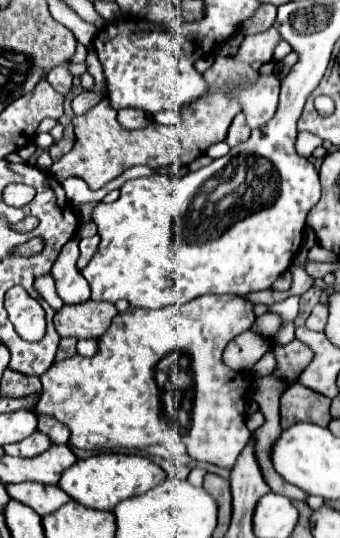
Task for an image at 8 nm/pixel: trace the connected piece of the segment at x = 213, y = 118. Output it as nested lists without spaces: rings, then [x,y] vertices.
[[[204,96],[202,100],[196,100],[194,104],[182,110],[184,122],[178,126],[150,124],[140,130],[124,130],[118,124],[116,112],[110,108],[108,98],[104,98],[90,112],[72,118],[76,144],[68,154],[64,154],[58,162],[52,164],[50,172],[60,182],[70,176],[76,176],[82,178],[92,190],[98,190],[136,164],[144,164],[150,168],[162,168],[170,164],[186,166],[198,156],[202,156],[208,146],[226,138],[228,126],[238,112],[240,104],[228,96]]]

